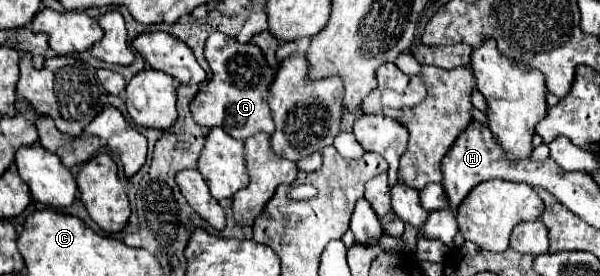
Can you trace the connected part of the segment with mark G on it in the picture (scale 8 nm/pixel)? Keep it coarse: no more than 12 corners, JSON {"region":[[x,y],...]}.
{"region":[[222,32],[204,48],[212,80],[190,102],[198,126],[236,140],[272,134],[274,70]]}

